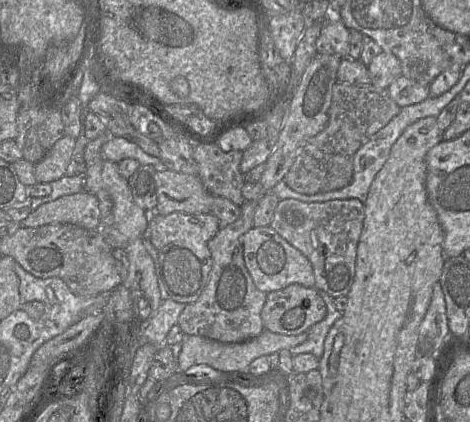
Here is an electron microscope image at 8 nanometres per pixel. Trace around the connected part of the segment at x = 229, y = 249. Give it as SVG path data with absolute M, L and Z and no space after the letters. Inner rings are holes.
M246 201L241 206L240 217L226 227L221 227L208 242L212 268L200 297L194 303L187 304L179 316L178 324L184 334L199 335L222 343L242 343L265 330L261 311L267 293L255 286L244 262L242 245L242 236L254 227L254 212L258 201Z

